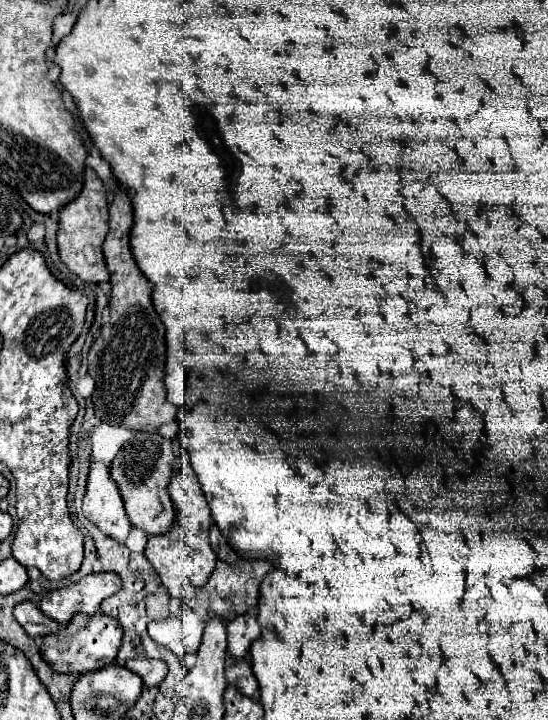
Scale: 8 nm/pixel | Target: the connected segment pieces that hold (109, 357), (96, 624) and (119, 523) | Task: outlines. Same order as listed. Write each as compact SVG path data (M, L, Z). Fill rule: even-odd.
M122 185L114 193L110 205L110 233L104 241L106 267L110 271L112 299L110 321L102 327L88 353L88 373L96 381L92 393L94 411L102 421L124 425L132 431L140 431L144 425L158 429L178 417L180 407L166 401L164 369L166 369L166 337L164 323L152 307L152 283L138 269L128 235L134 223L132 203Z
M106 613L74 615L74 619L60 631L56 631L56 635L46 635L42 639L40 653L54 671L68 675L82 675L110 665L116 659L120 645L122 645L122 627L118 619L110 619L110 615Z
M90 459L90 473L86 493L82 499L84 515L98 525L106 535L124 543L130 533L130 521L126 519L122 495L114 479L110 479L108 465Z

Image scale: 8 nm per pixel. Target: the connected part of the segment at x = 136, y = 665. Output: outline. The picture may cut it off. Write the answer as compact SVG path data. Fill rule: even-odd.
M130 659L130 663L126 663L126 669L138 673L144 679L146 687L162 683L162 679L168 675L168 667L160 659Z

